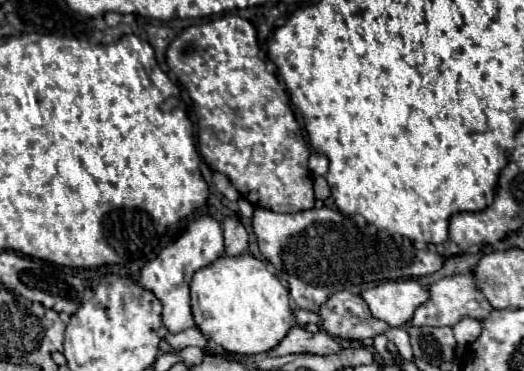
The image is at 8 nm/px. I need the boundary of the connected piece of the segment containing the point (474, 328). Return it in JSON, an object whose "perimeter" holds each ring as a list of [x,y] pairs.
{"perimeter":[[[462,319],[456,327],[454,327],[454,335],[456,335],[456,341],[462,343],[462,345],[470,345],[478,335],[480,335],[480,325],[482,321],[476,321],[476,319]]]}

